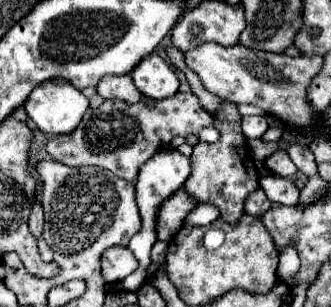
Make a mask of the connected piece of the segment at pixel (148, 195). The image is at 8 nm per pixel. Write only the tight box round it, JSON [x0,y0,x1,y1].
[122,147,190,291]

